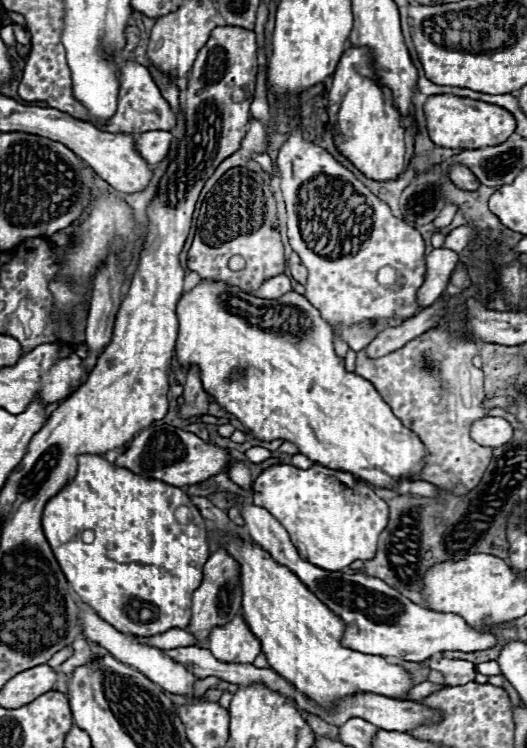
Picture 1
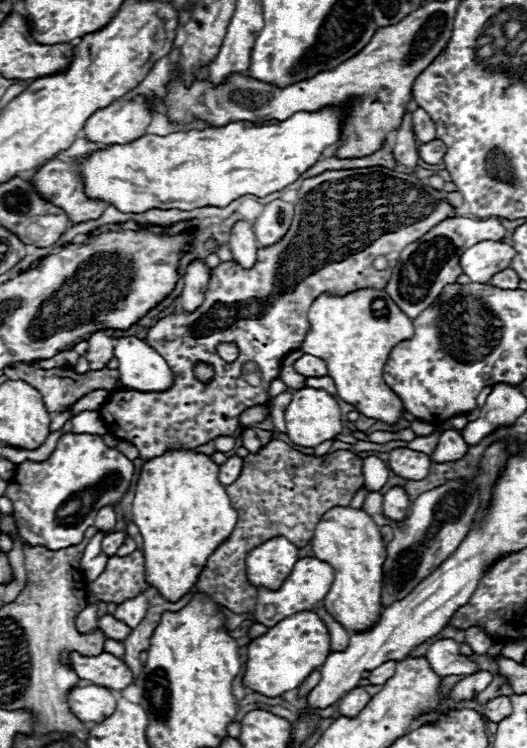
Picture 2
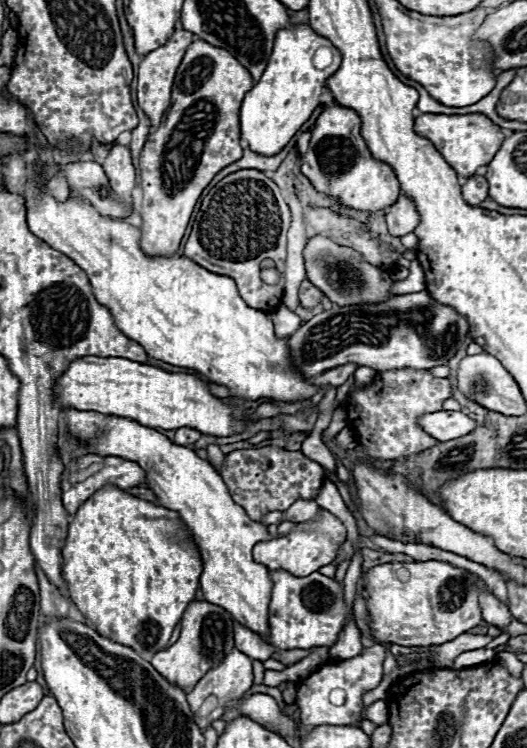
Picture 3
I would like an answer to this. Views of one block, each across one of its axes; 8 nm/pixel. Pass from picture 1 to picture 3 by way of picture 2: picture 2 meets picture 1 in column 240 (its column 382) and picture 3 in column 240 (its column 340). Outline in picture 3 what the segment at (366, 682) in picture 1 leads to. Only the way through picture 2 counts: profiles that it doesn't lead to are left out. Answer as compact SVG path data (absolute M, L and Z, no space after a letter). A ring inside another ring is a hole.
M66 410L66 426L72 436L88 444L92 454L114 454L120 458L130 458L146 470L146 486L154 490L158 504L168 510L176 510L192 532L192 540L196 542L204 562L204 572L200 576L204 598L228 610L232 618L244 628L260 636L268 636L272 580L268 568L260 562L254 562L252 548L258 542L272 540L274 536L268 532L264 522L252 520L242 510L242 506L232 500L226 484L222 482L222 476L214 470L214 466L200 458L194 450L178 446L164 434L126 418Z

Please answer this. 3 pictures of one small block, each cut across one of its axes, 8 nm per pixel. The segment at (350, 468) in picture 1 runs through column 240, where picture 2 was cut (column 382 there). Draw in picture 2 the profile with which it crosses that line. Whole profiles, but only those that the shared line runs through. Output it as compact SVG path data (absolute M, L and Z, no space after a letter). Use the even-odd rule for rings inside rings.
M356 290L344 298L320 296L308 312L310 332L302 342L306 354L318 356L328 366L328 376L336 384L338 396L354 404L364 416L396 424L404 414L404 404L398 394L384 382L382 368L392 348L414 336L412 320L392 302L384 290Z

